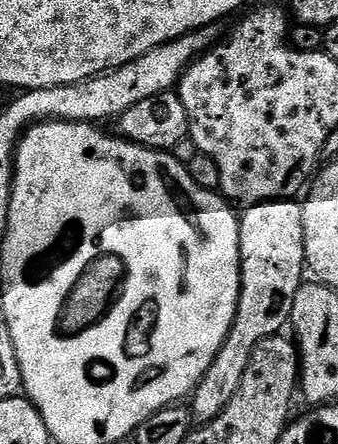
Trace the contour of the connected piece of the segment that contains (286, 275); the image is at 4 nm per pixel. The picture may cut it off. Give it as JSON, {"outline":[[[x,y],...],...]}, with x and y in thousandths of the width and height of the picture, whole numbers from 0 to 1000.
{"outline":[[[867,448],[787,453],[784,459],[734,464],[716,477],[707,507],[704,696],[654,791],[562,896],[574,959],[615,957],[675,914],[713,867],[760,773],[778,761],[822,757],[834,739],[858,730],[867,676],[902,633],[908,604],[899,579],[899,480],[888,455]]]}

